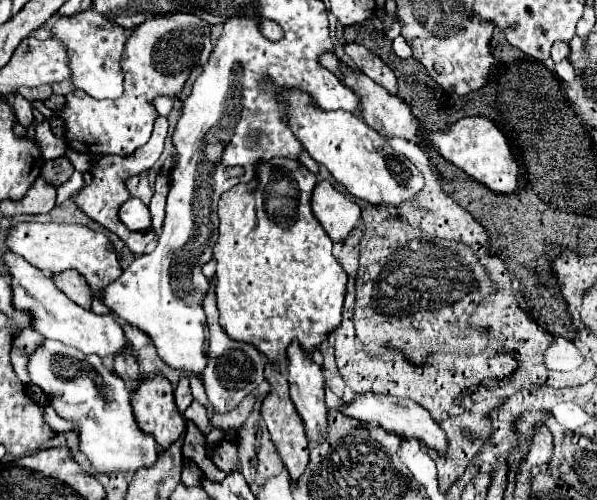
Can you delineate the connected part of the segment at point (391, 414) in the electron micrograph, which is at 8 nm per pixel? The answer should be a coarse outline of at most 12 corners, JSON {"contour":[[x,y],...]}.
{"contour":[[357,393],[339,407],[359,421],[425,441],[441,455],[447,439],[411,399]]}

